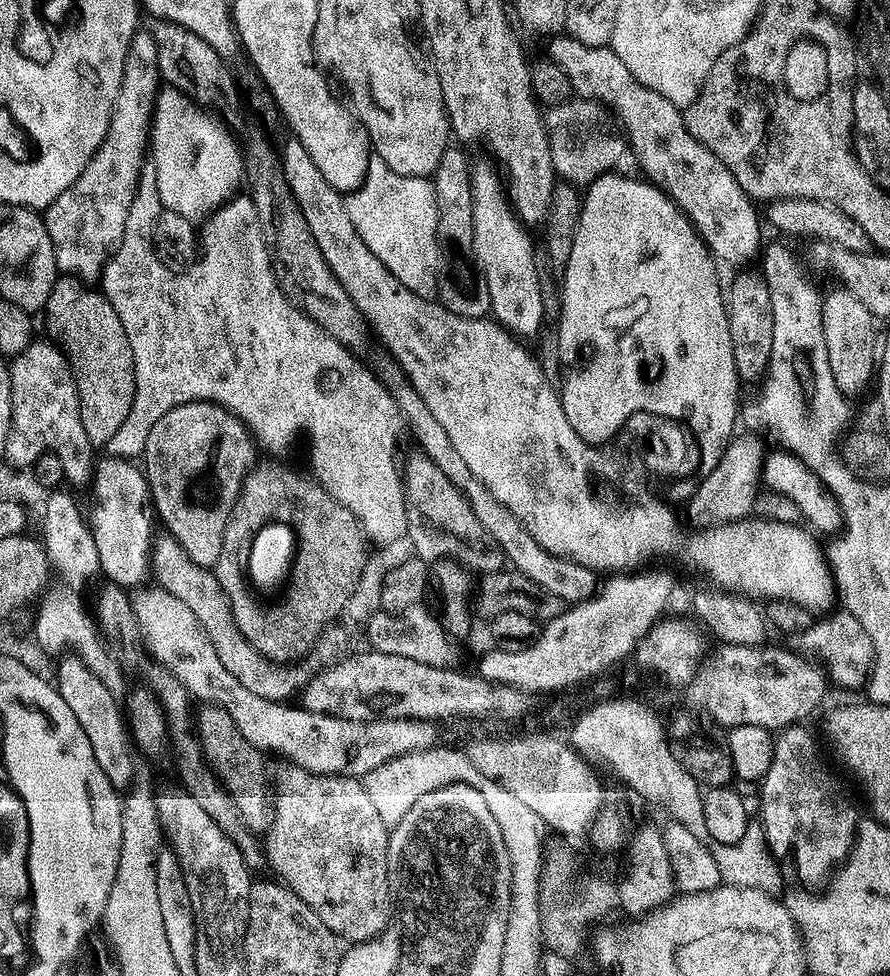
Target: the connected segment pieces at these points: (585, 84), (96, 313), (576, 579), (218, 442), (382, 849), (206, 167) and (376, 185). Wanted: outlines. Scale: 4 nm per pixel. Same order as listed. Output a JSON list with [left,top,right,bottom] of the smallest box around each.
[[547,34,762,266],[42,277,136,448],[462,478,597,605],[142,400,258,569],[262,766,394,944],[150,87,246,222],[344,154,440,297]]

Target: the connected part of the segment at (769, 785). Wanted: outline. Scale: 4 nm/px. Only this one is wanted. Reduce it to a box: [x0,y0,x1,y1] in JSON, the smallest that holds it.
[758,726,858,886]

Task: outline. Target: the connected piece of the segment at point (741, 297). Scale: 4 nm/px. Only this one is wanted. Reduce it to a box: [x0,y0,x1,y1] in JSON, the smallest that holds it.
[726,270,774,382]

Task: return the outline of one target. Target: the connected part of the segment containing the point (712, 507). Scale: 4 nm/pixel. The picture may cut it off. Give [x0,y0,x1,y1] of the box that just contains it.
[688,435,765,522]

